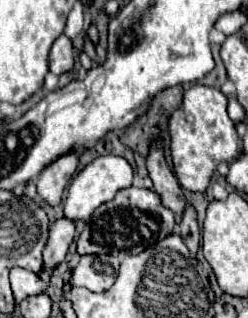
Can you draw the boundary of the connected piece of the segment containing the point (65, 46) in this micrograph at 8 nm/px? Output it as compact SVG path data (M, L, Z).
M61 35L53 47L51 47L51 53L49 53L49 69L51 73L55 75L61 75L61 73L67 73L73 69L73 59L75 59L75 49L73 49L73 43L67 35Z

